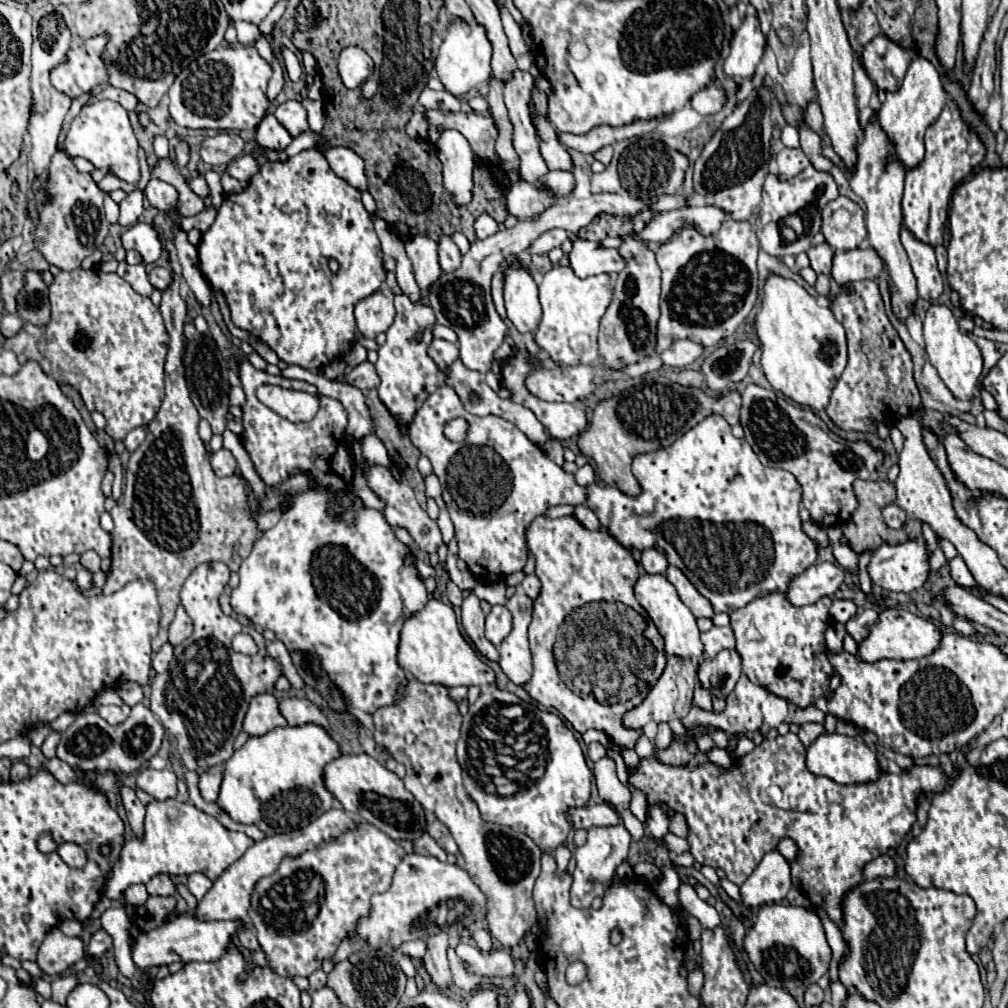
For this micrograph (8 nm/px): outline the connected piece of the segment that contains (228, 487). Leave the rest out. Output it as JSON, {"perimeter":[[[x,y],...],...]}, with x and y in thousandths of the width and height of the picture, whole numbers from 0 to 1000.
{"perimeter":[[[170,269],[170,275],[172,279],[168,287],[162,289],[158,305],[168,330],[168,350],[164,356],[164,396],[154,416],[146,422],[144,438],[128,453],[120,501],[108,507],[114,517],[114,525],[110,527],[112,559],[102,582],[102,588],[108,590],[134,574],[150,574],[154,578],[162,606],[158,630],[150,638],[154,648],[162,638],[166,638],[166,624],[172,616],[176,600],[180,598],[178,586],[188,568],[191,568],[195,561],[207,557],[219,557],[229,566],[235,566],[255,535],[255,521],[249,515],[249,509],[243,507],[243,477],[235,471],[221,475],[215,473],[195,430],[199,414],[188,394],[182,362],[182,322],[186,303],[178,293],[176,271]]]}

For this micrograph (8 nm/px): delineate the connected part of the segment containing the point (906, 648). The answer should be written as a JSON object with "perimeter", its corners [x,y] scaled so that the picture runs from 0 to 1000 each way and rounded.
{"perimeter":[[[878,604],[874,610],[872,610],[872,618],[864,624],[862,632],[858,636],[852,638],[852,648],[850,652],[856,654],[856,656],[872,656],[872,654],[914,654],[922,648],[926,648],[930,644],[930,640],[934,640],[934,632],[936,632],[936,626],[924,616],[924,614],[918,614],[918,612],[912,612],[912,610],[906,610],[898,604]]]}

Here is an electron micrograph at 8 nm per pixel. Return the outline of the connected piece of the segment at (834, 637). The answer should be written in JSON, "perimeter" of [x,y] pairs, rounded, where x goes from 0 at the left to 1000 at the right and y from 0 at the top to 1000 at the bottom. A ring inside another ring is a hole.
{"perimeter":[[[828,618],[826,622],[822,622],[818,626],[818,634],[820,634],[820,642],[824,644],[824,648],[834,648],[836,646],[836,632],[840,630],[838,622],[834,618]]]}

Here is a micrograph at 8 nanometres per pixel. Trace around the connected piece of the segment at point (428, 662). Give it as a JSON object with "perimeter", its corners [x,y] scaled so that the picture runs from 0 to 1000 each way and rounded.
{"perimeter":[[[428,592],[418,606],[402,614],[396,634],[394,656],[404,668],[408,668],[418,678],[438,678],[441,682],[467,682],[485,680],[491,676],[491,668],[471,650],[465,638],[457,632],[447,600],[441,600],[432,592]]]}

